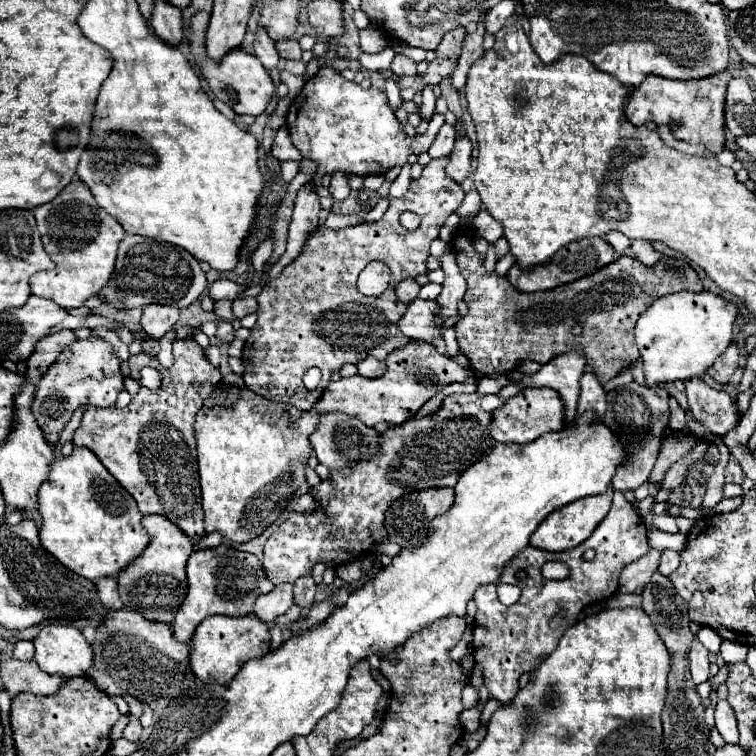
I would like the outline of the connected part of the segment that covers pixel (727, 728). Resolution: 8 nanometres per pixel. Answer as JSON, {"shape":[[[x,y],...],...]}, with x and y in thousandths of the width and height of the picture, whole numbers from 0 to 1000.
{"shape":[[[950,926],[947,931],[947,963],[955,971],[955,976],[963,984],[976,984],[976,963],[974,963],[974,947],[971,939],[966,937],[966,931],[960,926]]]}

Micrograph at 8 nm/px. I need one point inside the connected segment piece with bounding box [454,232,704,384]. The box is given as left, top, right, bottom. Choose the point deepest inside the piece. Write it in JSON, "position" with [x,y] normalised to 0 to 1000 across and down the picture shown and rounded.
{"position":[788,415]}

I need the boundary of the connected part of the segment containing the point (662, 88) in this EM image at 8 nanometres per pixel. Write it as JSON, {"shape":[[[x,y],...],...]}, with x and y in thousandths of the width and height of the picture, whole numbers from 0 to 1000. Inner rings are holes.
{"shape":[[[963,93],[944,98],[942,103],[910,108],[857,101],[844,116],[836,119],[825,151],[839,167],[865,161],[870,167],[870,177],[886,196],[915,206],[947,206],[958,198],[958,127],[966,103],[968,98]]]}

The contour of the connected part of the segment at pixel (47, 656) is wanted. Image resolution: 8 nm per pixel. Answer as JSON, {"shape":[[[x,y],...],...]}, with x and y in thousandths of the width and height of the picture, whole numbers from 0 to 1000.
{"shape":[[[58,828],[45,847],[45,873],[63,892],[114,894],[122,884],[122,857],[98,828]]]}

